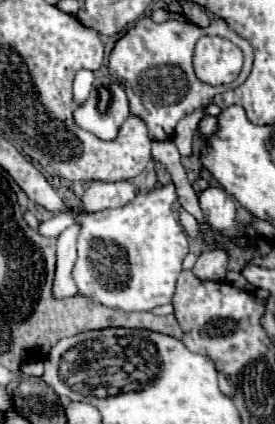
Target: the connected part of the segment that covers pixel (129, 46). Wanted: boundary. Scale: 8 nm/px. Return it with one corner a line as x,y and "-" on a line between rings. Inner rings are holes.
142,17
136,21
136,25
114,45
110,53
110,73
120,81
124,87
128,99
130,99
130,111
146,121
150,139
170,139
174,135
176,123
190,115
192,111
206,107
214,101
214,95
224,93
228,89
234,89
246,81
252,67
252,47
246,39
242,39
236,31
228,27
224,19
212,19
206,29
190,23
190,21
178,21
168,19
164,23
154,23
150,17
-
202,35
218,35
226,37
232,43
236,43
244,53
244,69
240,71
238,79
224,87
208,87
206,83
200,83
192,69
192,49

